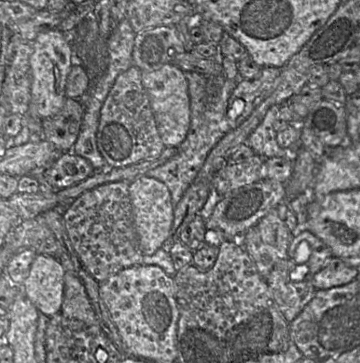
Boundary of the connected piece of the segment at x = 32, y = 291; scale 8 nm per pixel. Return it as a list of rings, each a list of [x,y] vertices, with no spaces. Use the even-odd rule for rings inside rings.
[[[37,254],[21,285],[24,294],[47,317],[60,312],[64,297],[64,275],[65,269],[58,259]]]

